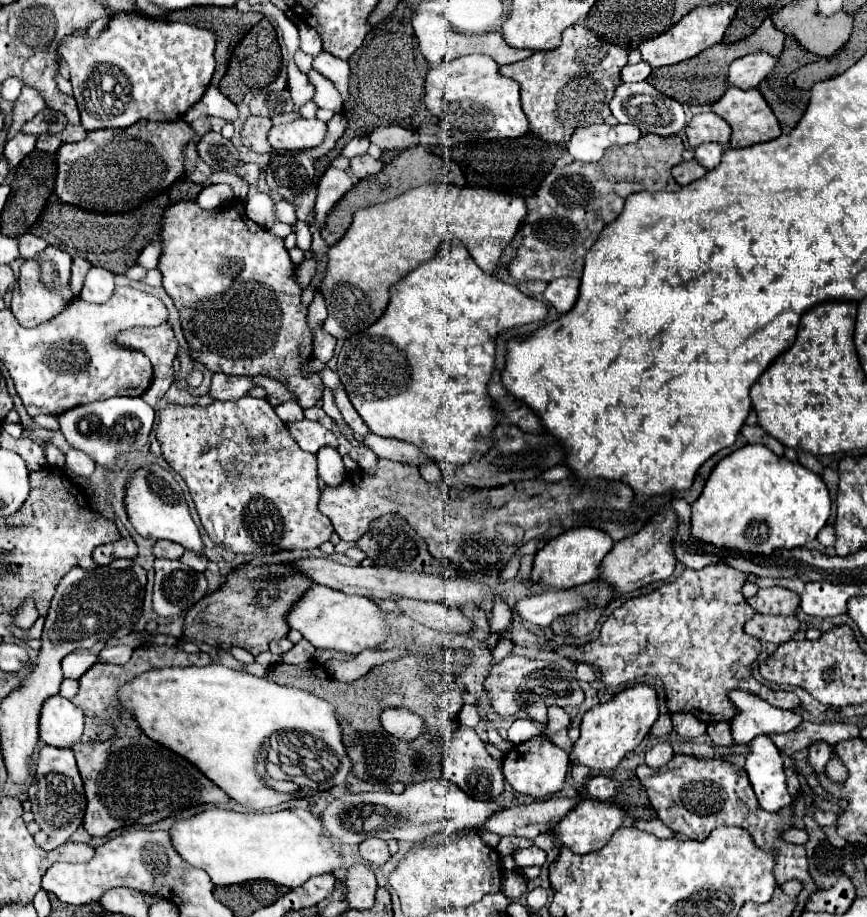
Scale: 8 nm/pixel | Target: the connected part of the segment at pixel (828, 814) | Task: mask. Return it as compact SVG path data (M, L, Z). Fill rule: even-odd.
M813 811L813 819L821 825L821 827L827 827L827 825L833 825L837 823L837 815L833 811Z

